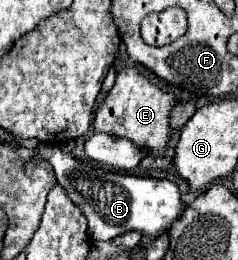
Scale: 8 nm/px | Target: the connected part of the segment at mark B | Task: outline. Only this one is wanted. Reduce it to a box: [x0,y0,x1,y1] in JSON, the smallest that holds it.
[34,144,182,240]

